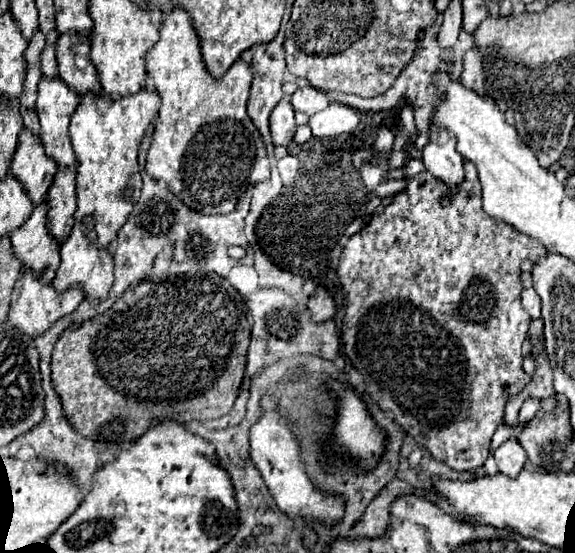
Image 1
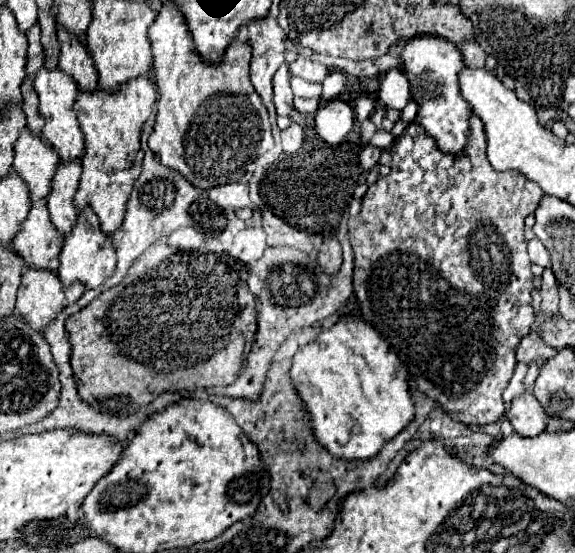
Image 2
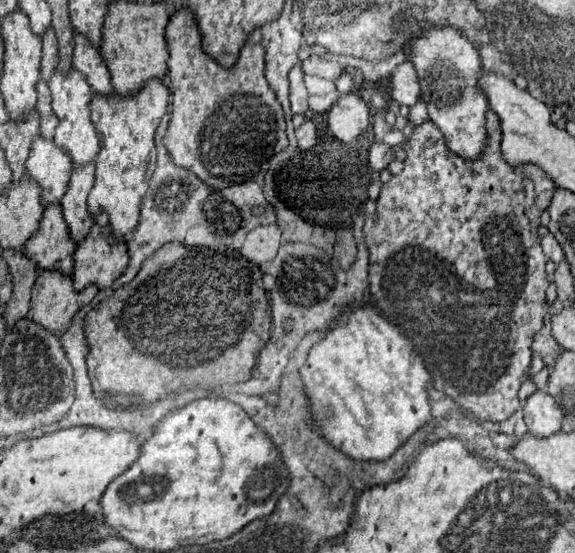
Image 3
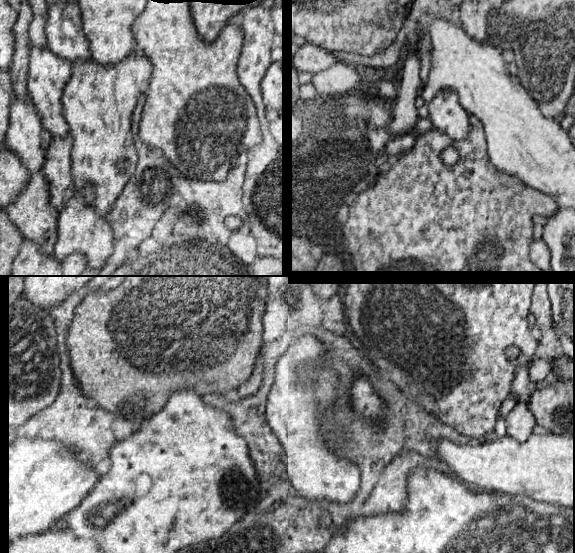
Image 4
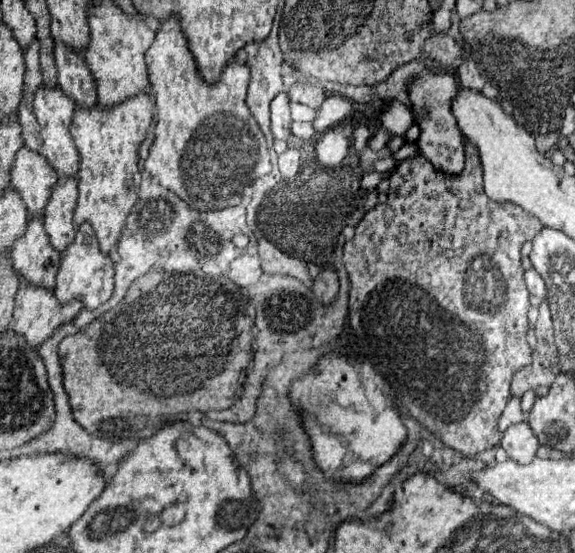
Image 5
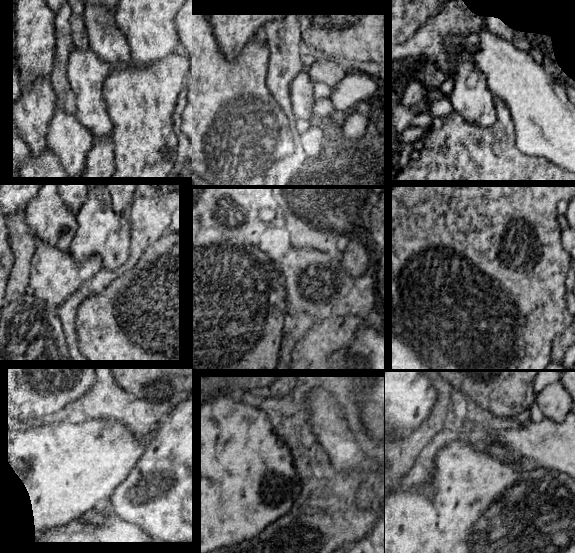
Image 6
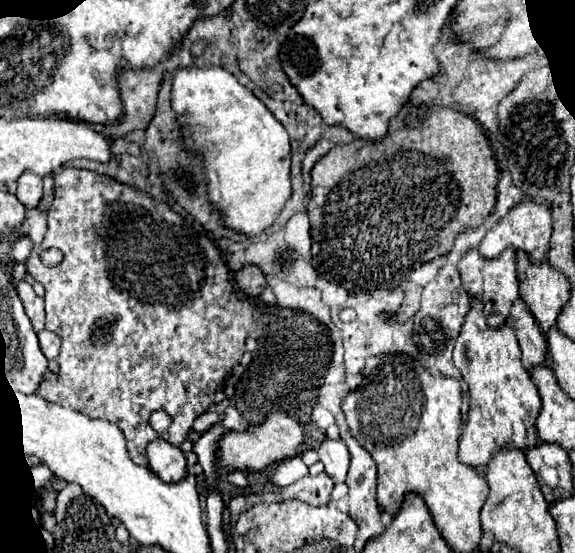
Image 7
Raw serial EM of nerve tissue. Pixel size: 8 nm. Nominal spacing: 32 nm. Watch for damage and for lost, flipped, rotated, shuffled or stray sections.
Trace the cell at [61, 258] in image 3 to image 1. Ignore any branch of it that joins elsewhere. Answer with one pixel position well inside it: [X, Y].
[36, 248]

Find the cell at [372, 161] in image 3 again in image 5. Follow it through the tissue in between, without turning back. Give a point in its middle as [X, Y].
[371, 181]

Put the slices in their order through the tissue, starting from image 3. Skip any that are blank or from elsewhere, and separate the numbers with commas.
3, 2, 5, 6, 1, 4, 7

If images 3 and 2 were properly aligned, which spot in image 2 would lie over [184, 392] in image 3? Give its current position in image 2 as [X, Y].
[170, 393]

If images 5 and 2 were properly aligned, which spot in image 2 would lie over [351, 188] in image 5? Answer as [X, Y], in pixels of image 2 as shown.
[353, 162]

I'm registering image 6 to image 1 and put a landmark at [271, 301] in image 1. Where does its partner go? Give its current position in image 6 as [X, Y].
[304, 264]

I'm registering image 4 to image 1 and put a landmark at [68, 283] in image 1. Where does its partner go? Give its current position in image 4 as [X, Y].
[68, 257]

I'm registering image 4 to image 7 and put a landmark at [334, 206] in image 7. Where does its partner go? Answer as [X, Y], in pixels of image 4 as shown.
[235, 335]

